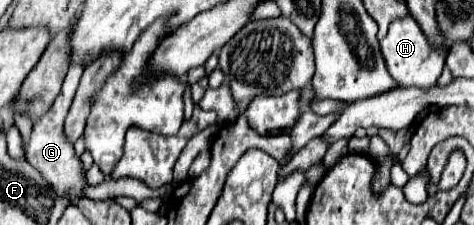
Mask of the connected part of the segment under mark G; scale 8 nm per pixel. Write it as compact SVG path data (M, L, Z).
M73 66L73 70L67 72L65 76L65 82L63 82L63 88L61 88L61 94L55 98L53 106L49 108L49 112L39 118L35 124L33 124L33 132L31 132L31 140L25 148L25 154L27 154L27 162L31 166L35 166L41 176L45 178L45 182L49 182L49 186L63 198L81 198L83 196L83 188L87 188L87 176L85 176L85 170L83 170L83 162L81 158L77 156L75 152L75 146L73 142L67 138L65 134L65 116L69 112L69 106L71 106L71 100L73 100L73 94L77 90L77 84L79 84L79 78L81 78L83 70L77 70L77 66Z

